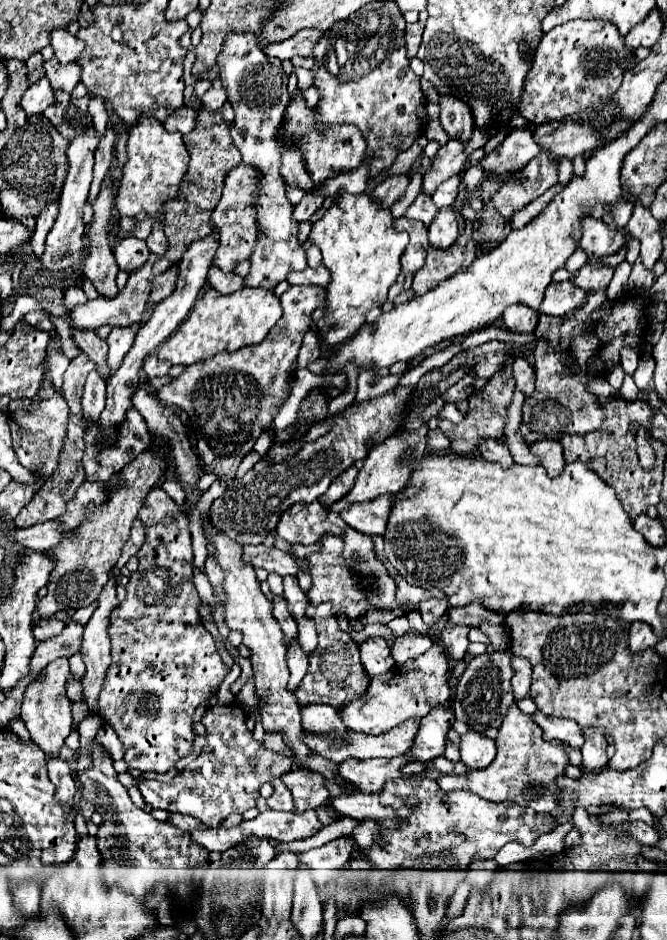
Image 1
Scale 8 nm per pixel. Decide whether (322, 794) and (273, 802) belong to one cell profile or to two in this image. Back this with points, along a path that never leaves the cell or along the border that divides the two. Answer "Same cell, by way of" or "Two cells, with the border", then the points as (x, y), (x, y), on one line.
Two cells, with the border (281, 778), (283, 784), (286, 785), (286, 787), (290, 790), (290, 793), (294, 798), (295, 812)

